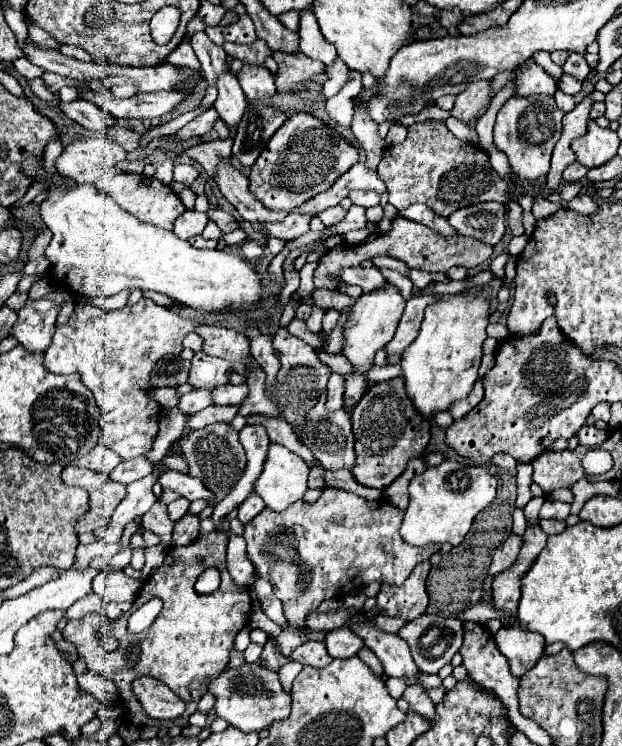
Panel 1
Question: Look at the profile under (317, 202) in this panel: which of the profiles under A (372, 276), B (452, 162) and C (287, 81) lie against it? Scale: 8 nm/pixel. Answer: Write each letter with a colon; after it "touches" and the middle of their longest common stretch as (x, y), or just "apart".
A: apart
B: touches (381, 179)
C: apart

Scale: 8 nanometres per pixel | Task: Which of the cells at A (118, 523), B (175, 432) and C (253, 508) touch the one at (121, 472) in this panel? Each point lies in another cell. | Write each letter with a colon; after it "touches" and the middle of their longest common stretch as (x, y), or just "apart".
A: touches (139, 479)
B: touches (148, 459)
C: apart

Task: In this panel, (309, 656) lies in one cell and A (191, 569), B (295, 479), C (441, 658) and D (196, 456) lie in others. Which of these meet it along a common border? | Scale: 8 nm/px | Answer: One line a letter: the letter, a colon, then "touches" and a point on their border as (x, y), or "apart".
A: apart
B: apart
C: apart
D: apart

